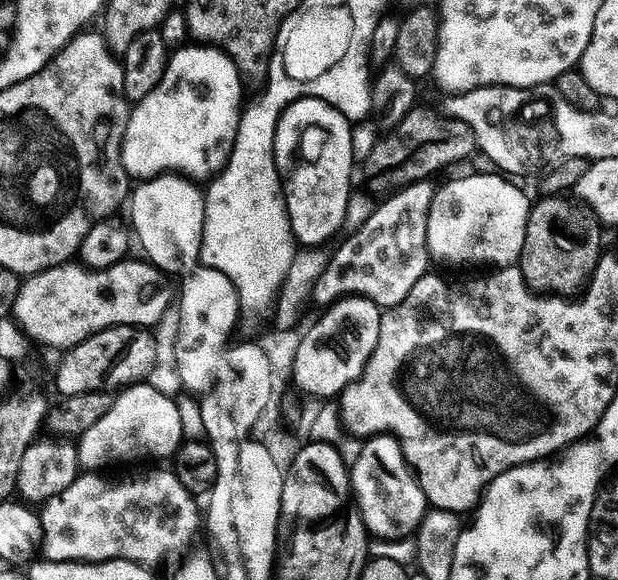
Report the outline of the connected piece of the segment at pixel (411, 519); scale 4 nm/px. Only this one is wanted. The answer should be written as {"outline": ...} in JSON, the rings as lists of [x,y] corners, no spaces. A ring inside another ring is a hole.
{"outline":[[[390,435],[368,437],[363,450],[349,465],[354,504],[363,516],[363,526],[372,538],[384,541],[407,539],[418,529],[429,506],[418,480],[403,457],[397,438]]]}

